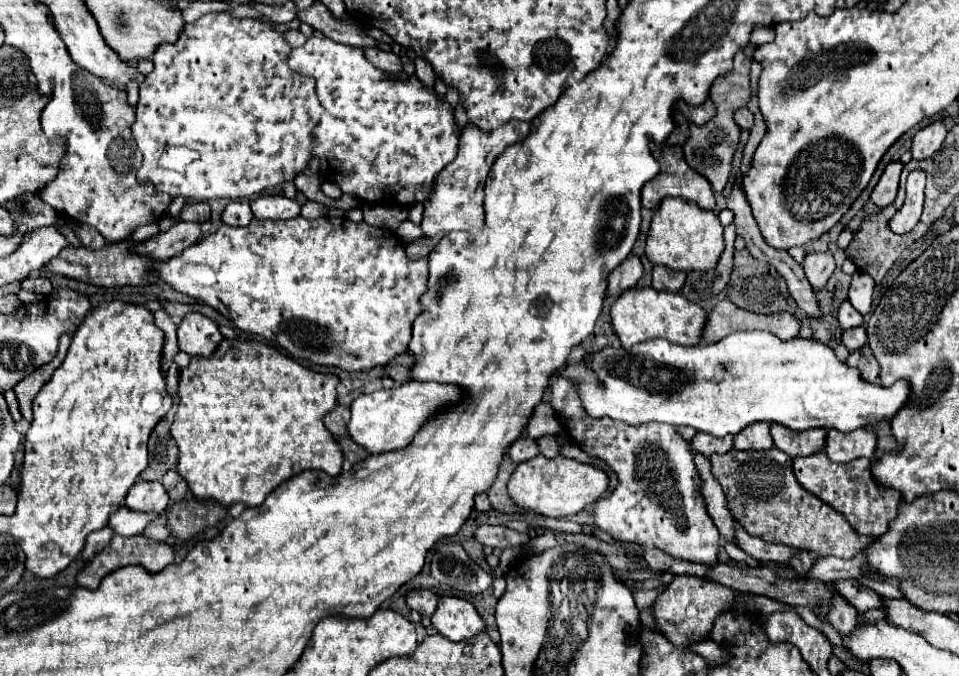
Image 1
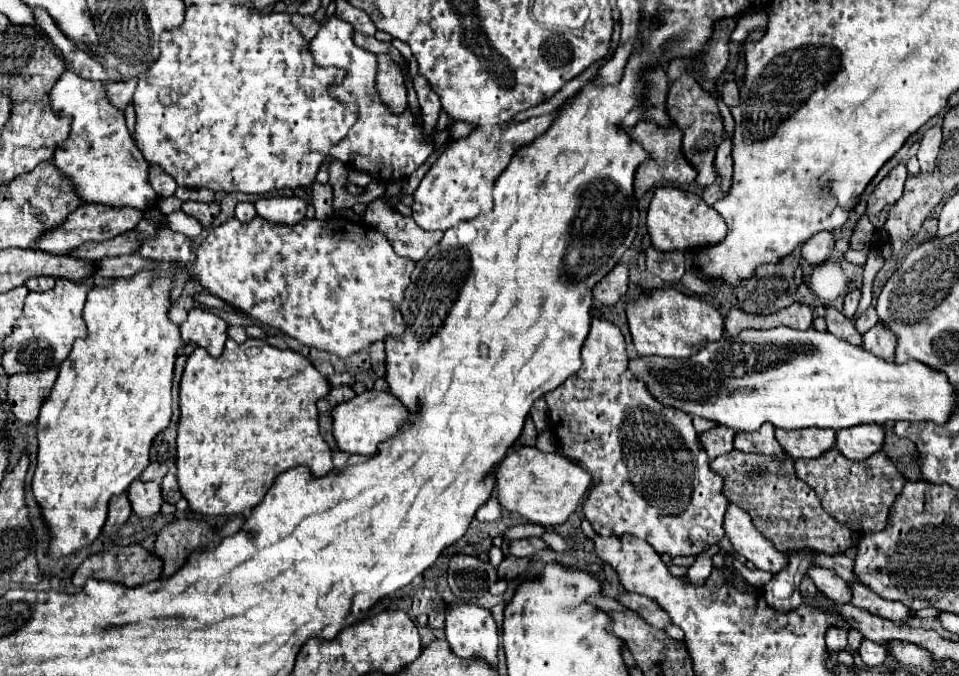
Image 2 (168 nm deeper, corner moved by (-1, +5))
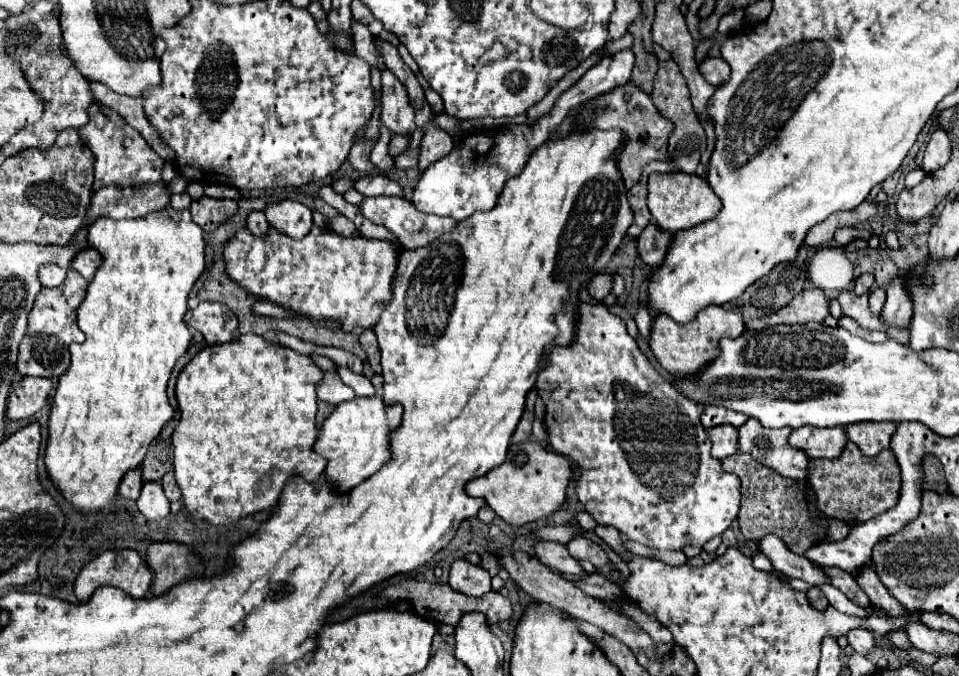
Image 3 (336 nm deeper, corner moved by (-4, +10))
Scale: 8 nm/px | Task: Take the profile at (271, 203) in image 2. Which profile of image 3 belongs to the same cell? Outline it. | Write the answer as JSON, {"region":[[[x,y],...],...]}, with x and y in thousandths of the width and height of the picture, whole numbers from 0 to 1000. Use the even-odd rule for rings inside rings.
{"region":[[[296,296],[275,311],[284,337],[302,352],[317,352],[325,337],[325,311],[313,299]]]}

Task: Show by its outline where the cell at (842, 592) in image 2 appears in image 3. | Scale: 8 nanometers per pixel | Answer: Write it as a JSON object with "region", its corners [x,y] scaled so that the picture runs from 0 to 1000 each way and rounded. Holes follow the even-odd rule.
{"region":[[[801,790],[792,799],[792,814],[805,828],[805,837],[811,849],[824,852],[824,855],[832,855],[843,861],[845,867],[855,867],[855,864],[863,864],[865,858],[861,855],[861,849],[847,834],[840,822],[830,822],[826,820],[818,802],[813,802],[813,796]]]}

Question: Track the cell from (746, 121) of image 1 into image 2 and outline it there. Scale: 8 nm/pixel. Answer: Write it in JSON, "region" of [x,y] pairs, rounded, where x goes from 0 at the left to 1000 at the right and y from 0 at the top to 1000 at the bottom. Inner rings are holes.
{"region":[[[766,120],[756,123],[756,126],[752,129],[752,143],[754,143],[754,149],[758,152],[758,158],[769,158],[769,152],[771,152],[773,146],[771,146],[771,132],[769,132]]]}

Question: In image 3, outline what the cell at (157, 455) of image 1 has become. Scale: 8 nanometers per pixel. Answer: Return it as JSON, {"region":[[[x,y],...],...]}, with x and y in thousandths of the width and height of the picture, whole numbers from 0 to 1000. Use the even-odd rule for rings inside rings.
{"region":[[[181,627],[171,630],[169,642],[156,657],[154,672],[152,672],[150,683],[148,683],[148,707],[150,707],[150,713],[167,710],[173,698],[179,695],[179,680],[181,680],[179,633],[181,633]]]}

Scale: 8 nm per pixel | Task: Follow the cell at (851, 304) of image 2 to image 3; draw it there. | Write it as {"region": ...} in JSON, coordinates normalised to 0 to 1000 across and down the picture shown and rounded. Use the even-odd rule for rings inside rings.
{"region":[[[899,405],[899,408],[893,414],[893,420],[891,420],[891,432],[893,432],[893,435],[903,435],[903,432],[907,432],[907,426],[909,426],[911,417],[913,417],[913,414],[911,414],[909,405]]]}

